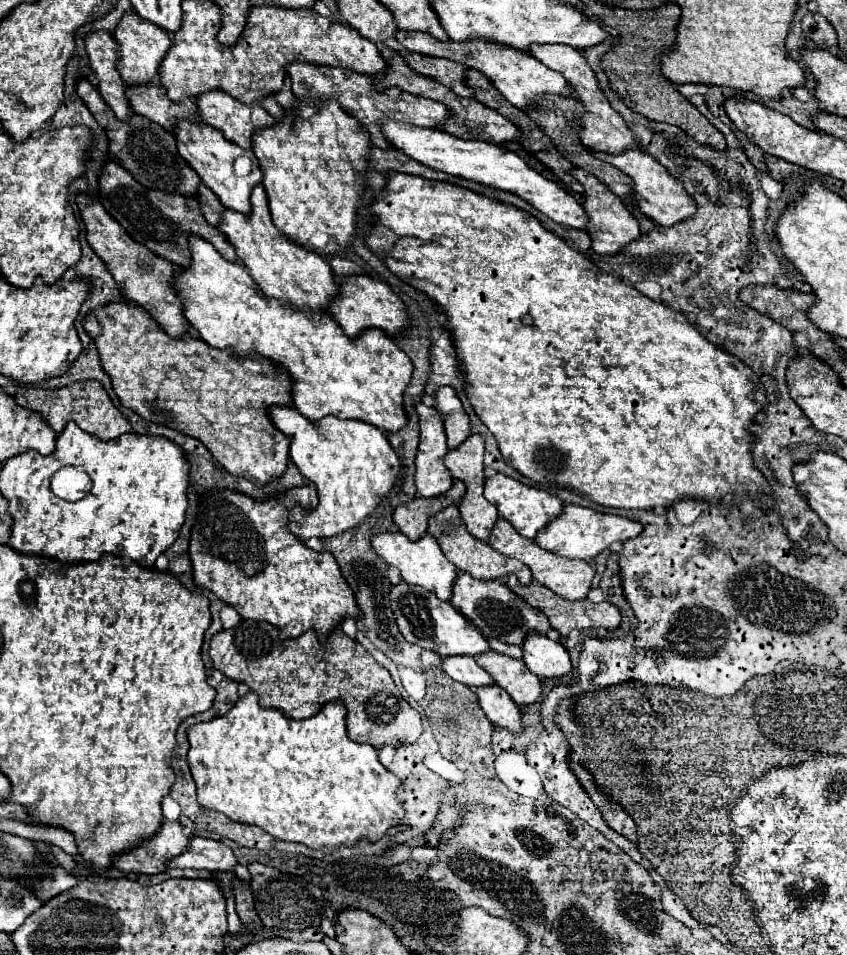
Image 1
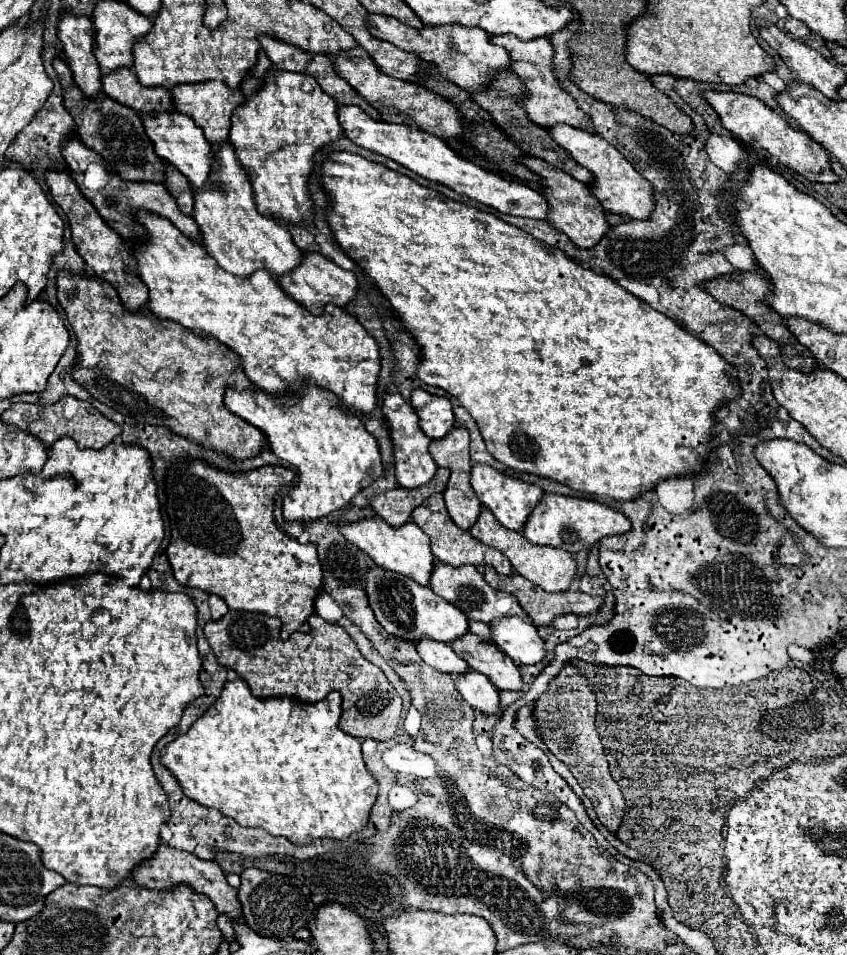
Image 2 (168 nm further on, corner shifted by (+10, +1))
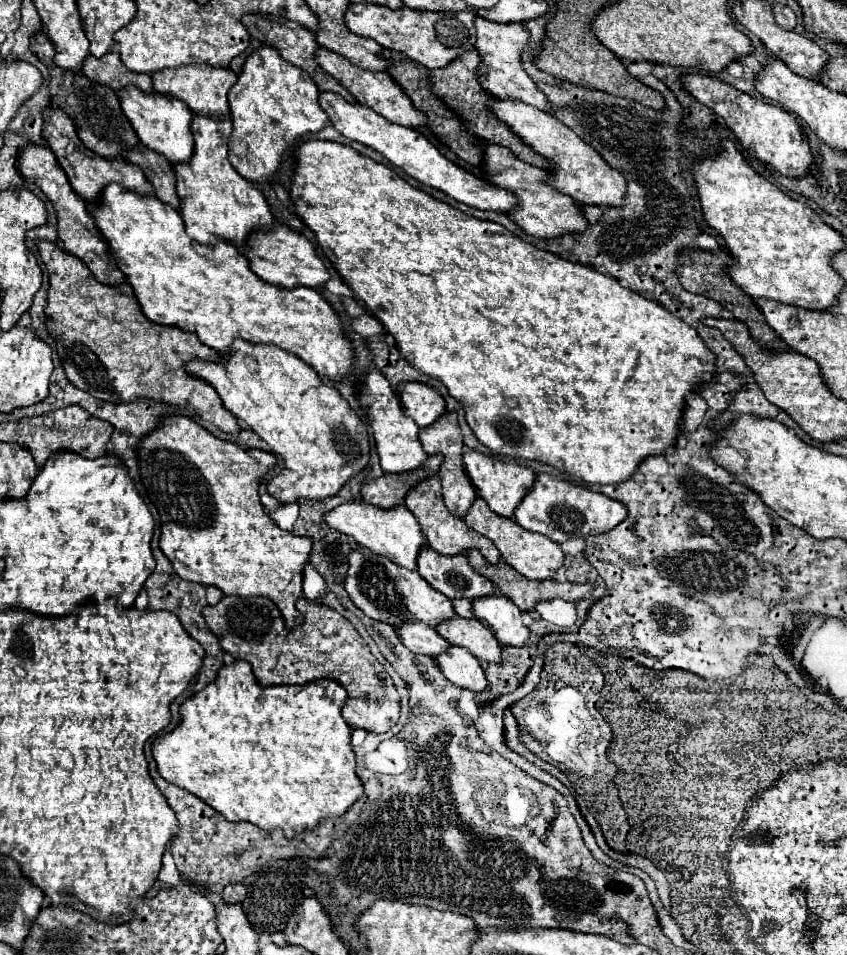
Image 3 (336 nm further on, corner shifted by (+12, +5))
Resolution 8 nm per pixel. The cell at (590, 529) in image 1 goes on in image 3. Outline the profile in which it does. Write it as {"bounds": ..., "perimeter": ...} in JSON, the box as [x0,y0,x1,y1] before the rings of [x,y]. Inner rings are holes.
{"bounds":[514,474,626,544],"perimeter":[[[540,474],[540,476],[536,476],[534,488],[528,492],[528,496],[516,508],[514,518],[516,518],[516,524],[520,524],[522,528],[544,534],[550,540],[562,544],[570,538],[602,534],[606,530],[612,530],[626,518],[626,506],[604,494],[592,492],[584,486],[560,480],[556,476]]]}

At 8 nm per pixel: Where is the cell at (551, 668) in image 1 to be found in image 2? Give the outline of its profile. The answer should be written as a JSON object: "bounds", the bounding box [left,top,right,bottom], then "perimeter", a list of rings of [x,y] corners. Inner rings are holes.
{"bounds":[490,616,544,664],"perimeter":[[[504,616],[490,624],[494,644],[508,654],[514,664],[538,664],[544,658],[544,640],[536,626],[520,616]]]}

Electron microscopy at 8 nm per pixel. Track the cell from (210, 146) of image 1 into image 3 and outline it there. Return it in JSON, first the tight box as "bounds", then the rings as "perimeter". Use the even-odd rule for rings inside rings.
{"bounds":[120,86,194,164],"perimeter":[[[130,86],[120,92],[120,104],[144,146],[162,154],[172,164],[190,162],[194,154],[194,134],[192,134],[194,112],[182,100],[166,98],[164,94],[158,94],[158,92],[142,94],[138,88]]]}

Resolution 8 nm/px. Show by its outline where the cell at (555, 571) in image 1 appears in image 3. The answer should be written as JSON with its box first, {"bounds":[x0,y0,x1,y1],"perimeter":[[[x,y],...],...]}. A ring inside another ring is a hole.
{"bounds":[464,498,564,580],"perimeter":[[[482,498],[474,500],[472,508],[464,516],[464,522],[468,524],[468,528],[472,528],[478,534],[482,534],[488,540],[492,540],[494,546],[500,550],[504,562],[510,564],[512,568],[516,568],[522,576],[526,576],[530,580],[552,580],[554,574],[556,574],[556,570],[564,566],[564,552],[560,550],[560,546],[556,542],[552,542],[550,538],[546,538],[542,534],[534,534],[534,532],[522,530],[510,518],[496,516]]]}

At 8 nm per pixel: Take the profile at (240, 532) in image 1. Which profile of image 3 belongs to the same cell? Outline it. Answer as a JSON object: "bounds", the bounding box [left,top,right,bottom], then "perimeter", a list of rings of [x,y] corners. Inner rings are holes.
{"bounds":[138,416,312,630],"perimeter":[[[170,416],[140,442],[138,458],[148,498],[160,514],[160,548],[174,566],[174,572],[182,580],[216,586],[226,596],[266,596],[280,608],[290,630],[300,626],[304,616],[296,610],[296,602],[302,598],[302,574],[310,560],[312,540],[276,526],[260,502],[260,480],[275,467],[275,456],[224,442],[186,416]]]}

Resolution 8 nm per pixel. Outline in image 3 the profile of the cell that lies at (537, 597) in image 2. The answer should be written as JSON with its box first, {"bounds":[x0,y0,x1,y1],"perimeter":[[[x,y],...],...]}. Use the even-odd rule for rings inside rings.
{"bounds":[468,550,592,612],"perimeter":[[[470,550],[468,552],[468,560],[472,564],[472,568],[486,576],[490,582],[494,582],[494,586],[506,596],[510,598],[522,612],[532,612],[536,608],[538,602],[544,602],[544,600],[556,600],[556,598],[562,598],[562,600],[568,600],[568,602],[580,602],[584,596],[588,596],[592,592],[592,588],[588,584],[574,584],[574,582],[558,582],[558,580],[528,580],[524,578],[522,574],[518,574],[512,566],[508,566],[506,562],[500,560],[500,564],[490,564],[486,562],[486,558],[478,552],[478,550]]]}

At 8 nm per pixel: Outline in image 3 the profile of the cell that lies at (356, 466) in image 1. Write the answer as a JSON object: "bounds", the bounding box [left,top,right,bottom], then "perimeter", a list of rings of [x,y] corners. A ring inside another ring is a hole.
{"bounds":[186,340,370,504],"perimeter":[[[236,340],[232,344],[232,352],[224,354],[224,362],[192,360],[186,364],[186,370],[210,382],[210,386],[214,386],[218,396],[224,400],[224,408],[230,410],[236,418],[244,420],[270,446],[270,450],[284,460],[284,470],[268,482],[268,492],[280,504],[332,498],[354,474],[366,468],[370,460],[366,426],[334,386],[324,384],[320,378],[310,378],[316,376],[316,372],[298,356],[292,356],[276,346],[256,346],[244,340]]]}

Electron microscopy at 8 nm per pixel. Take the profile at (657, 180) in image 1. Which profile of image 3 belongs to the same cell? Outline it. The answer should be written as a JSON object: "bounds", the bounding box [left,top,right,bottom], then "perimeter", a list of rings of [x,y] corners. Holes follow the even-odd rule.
{"bounds":[490,100,626,206],"perimeter":[[[492,100],[490,108],[494,114],[506,122],[514,134],[518,134],[530,148],[534,148],[538,154],[550,158],[554,162],[554,170],[550,172],[550,184],[554,184],[560,192],[572,196],[580,204],[596,204],[596,206],[622,206],[626,196],[626,178],[622,172],[610,168],[602,156],[594,148],[590,148],[580,136],[572,132],[572,128],[566,128],[560,120],[556,120],[552,114],[542,112],[534,106],[526,106],[522,102],[514,100]]]}

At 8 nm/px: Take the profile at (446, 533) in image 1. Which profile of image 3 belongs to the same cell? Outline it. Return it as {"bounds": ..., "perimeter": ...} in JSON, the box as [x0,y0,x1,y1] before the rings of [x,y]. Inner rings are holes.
{"bounds":[404,476,500,564],"perimeter":[[[434,476],[434,478],[428,478],[424,480],[422,484],[418,484],[416,488],[412,488],[408,494],[406,494],[406,500],[404,500],[406,508],[418,518],[420,526],[422,526],[422,532],[426,536],[426,542],[432,550],[444,554],[444,556],[456,556],[456,554],[462,554],[462,552],[468,552],[472,548],[480,550],[480,554],[490,562],[490,564],[498,564],[500,562],[500,552],[498,548],[488,540],[484,538],[482,534],[470,530],[462,518],[456,518],[448,512],[448,508],[444,506],[442,502],[442,492],[440,492],[440,478]]]}

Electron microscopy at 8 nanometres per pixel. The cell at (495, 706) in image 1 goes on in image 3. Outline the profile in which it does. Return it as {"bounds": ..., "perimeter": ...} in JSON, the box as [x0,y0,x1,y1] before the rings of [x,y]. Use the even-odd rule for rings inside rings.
{"bounds":[436,646,488,692],"perimeter":[[[450,646],[450,650],[440,654],[436,658],[436,662],[442,666],[444,676],[458,688],[464,688],[470,692],[488,690],[488,680],[484,676],[484,668],[470,652]]]}

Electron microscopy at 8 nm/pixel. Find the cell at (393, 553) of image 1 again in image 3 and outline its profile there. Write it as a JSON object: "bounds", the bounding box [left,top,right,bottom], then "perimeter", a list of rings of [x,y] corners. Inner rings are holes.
{"bounds":[324,502,424,570],"perimeter":[[[348,502],[348,504],[340,504],[334,510],[330,510],[324,516],[326,524],[346,536],[352,536],[360,546],[390,558],[394,564],[404,566],[408,570],[416,570],[416,558],[420,554],[420,548],[424,546],[424,532],[418,524],[418,520],[414,518],[414,514],[400,504],[398,508],[390,508],[390,510],[382,510],[364,502]]]}

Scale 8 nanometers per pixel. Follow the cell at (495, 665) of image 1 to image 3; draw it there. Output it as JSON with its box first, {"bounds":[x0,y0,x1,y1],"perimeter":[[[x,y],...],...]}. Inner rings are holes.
{"bounds":[436,616,502,664],"perimeter":[[[456,616],[454,620],[438,624],[436,630],[450,644],[466,648],[484,664],[502,664],[502,646],[480,620],[466,620]]]}

